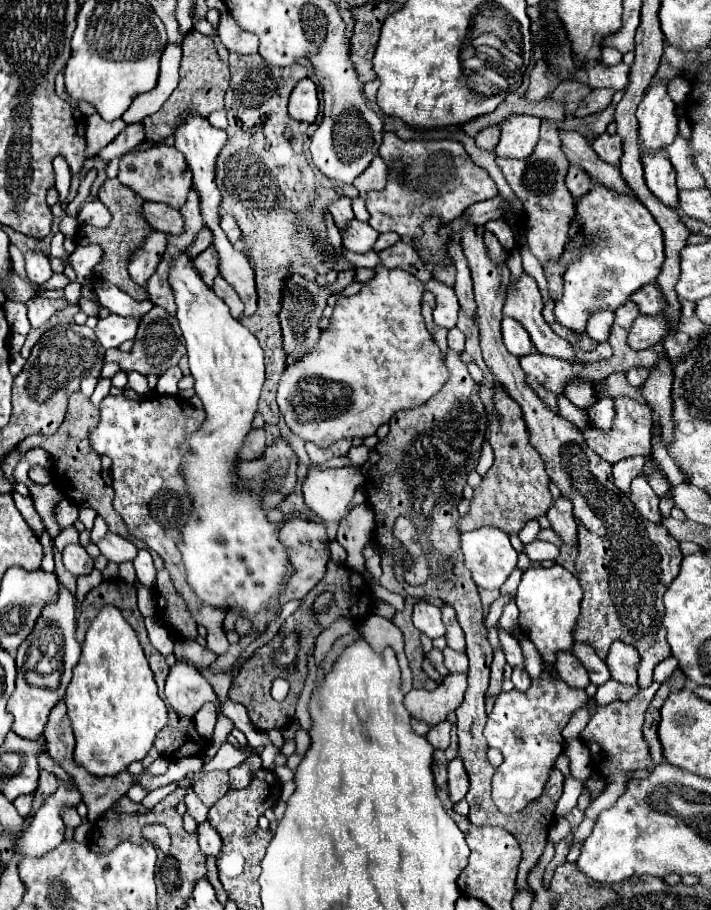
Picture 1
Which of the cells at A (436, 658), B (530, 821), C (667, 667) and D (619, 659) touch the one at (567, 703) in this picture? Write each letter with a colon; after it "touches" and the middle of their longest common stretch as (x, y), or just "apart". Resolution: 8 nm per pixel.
A: apart
B: touches (520, 809)
C: apart
D: apart

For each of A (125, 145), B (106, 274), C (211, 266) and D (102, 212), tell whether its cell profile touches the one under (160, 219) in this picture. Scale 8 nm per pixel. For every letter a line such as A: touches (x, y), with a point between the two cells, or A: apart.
A: apart
B: touches (143, 216)
C: apart
D: apart

